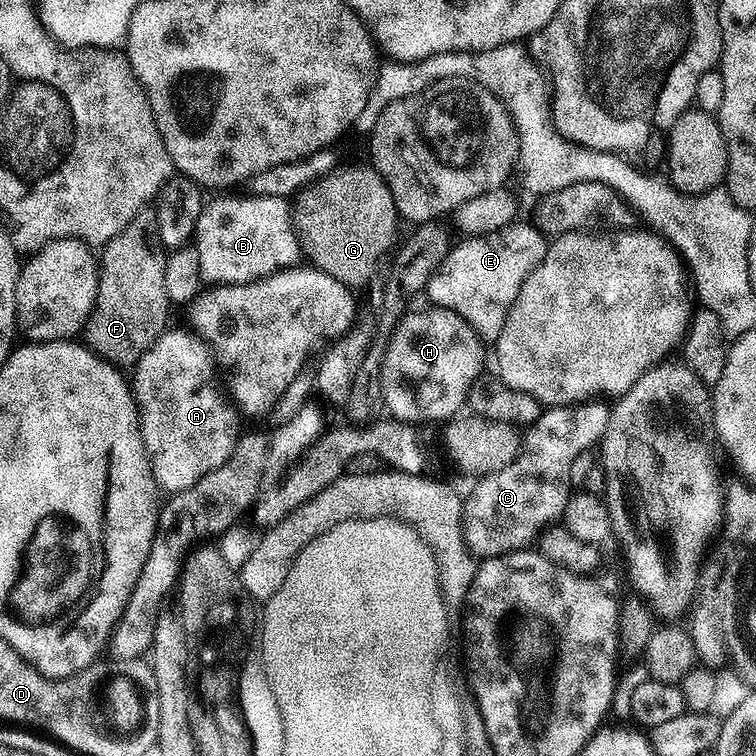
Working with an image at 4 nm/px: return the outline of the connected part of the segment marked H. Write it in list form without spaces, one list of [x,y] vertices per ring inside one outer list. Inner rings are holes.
[[[435,306],[421,312],[408,312],[400,319],[394,334],[387,342],[382,362],[382,398],[387,415],[391,419],[417,426],[423,426],[427,420],[447,422],[467,405],[470,390],[483,373],[480,371],[484,368],[486,344],[457,312]]]

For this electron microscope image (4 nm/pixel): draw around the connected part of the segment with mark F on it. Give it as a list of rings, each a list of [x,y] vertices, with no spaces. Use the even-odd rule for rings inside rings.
[[[155,207],[143,208],[98,256],[100,286],[96,305],[82,333],[87,347],[121,370],[131,369],[169,327],[166,298],[166,249],[160,242]]]

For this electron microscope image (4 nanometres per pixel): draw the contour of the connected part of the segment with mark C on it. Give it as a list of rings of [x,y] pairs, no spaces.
[[[593,398],[579,404],[567,406],[548,406],[541,411],[539,418],[527,425],[522,436],[520,453],[510,466],[481,476],[475,481],[472,493],[464,500],[464,541],[468,543],[472,555],[477,558],[501,556],[507,552],[519,552],[527,549],[528,544],[543,531],[543,528],[559,521],[573,487],[570,482],[570,466],[578,454],[595,449],[604,439],[604,431],[610,422],[610,408],[607,403]]]

